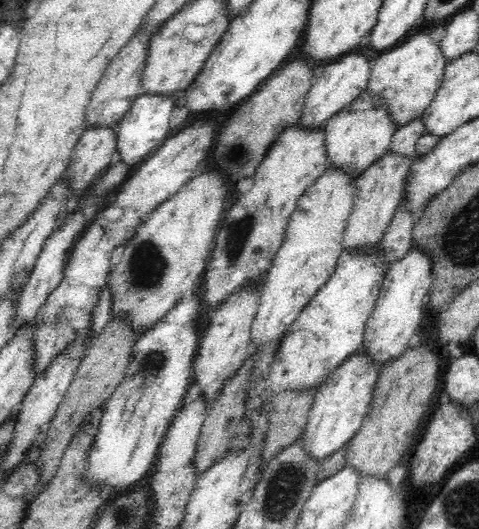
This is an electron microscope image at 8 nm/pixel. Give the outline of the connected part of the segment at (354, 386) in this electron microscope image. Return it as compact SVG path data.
M360 350L346 358L328 375L324 384L316 391L312 409L304 426L303 448L308 455L322 462L322 459L338 452L338 448L348 444L356 435L372 404L379 371L380 366L372 361L372 357L366 351Z

